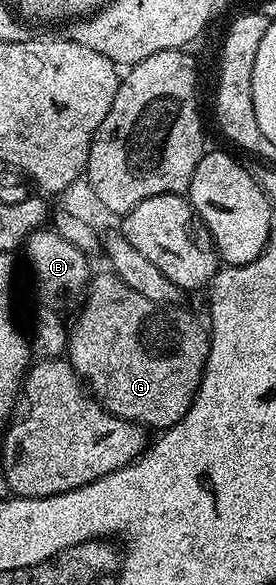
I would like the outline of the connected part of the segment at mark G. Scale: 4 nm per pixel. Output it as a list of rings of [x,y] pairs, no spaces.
[[[109,270],[98,272],[90,279],[84,300],[77,321],[69,328],[67,359],[87,385],[93,399],[113,416],[133,420],[149,430],[175,426],[183,414],[187,414],[205,373],[209,357],[206,325],[202,321],[200,324],[191,313],[184,312],[184,307],[162,306],[151,302],[151,298],[143,298],[143,294],[131,290],[127,282]]]

